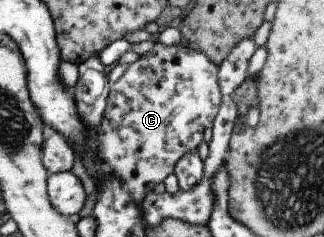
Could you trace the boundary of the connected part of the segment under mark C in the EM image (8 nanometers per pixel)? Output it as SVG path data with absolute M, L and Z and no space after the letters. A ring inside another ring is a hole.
M154 39L154 47L152 50L146 52L146 54L140 55L138 60L130 63L124 74L122 74L116 82L110 84L105 113L96 130L96 138L99 143L99 156L101 157L100 160L106 164L106 169L113 173L110 175L117 176L118 179L124 180L126 190L131 194L133 201L137 205L140 205L146 196L154 190L156 184L163 182L168 174L174 173L176 163L186 153L196 153L198 151L198 146L203 142L204 130L213 125L213 120L216 118L221 105L221 90L218 73L219 66L216 66L216 64L214 64L202 51L182 46L181 42L172 46L164 46L160 41Z

